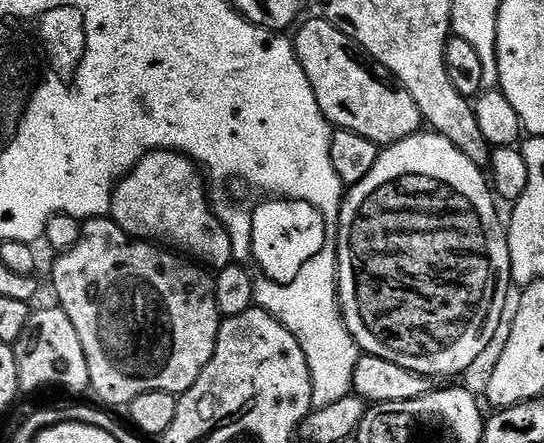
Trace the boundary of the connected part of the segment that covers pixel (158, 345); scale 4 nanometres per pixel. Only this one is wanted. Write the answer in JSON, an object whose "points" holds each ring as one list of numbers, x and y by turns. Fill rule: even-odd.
{"points":[[111,216,89,217,83,225,84,234,77,239,76,246,66,250,57,259,56,266,52,269,52,285,56,288,57,299,60,300,57,301,59,308,70,315,70,321,74,323,74,327,78,330,78,337,82,339,82,351,86,351,86,363,90,367,91,392,93,394,96,392,108,405,124,405,124,407,131,406,132,401,138,399,138,395,146,395,150,391,166,391,182,395,196,382,198,375,202,375,202,371,208,366,216,350,222,314,216,298,216,283,213,274,207,268,197,264,195,260,179,252,169,251,147,239,130,239,128,232,112,220]]}

